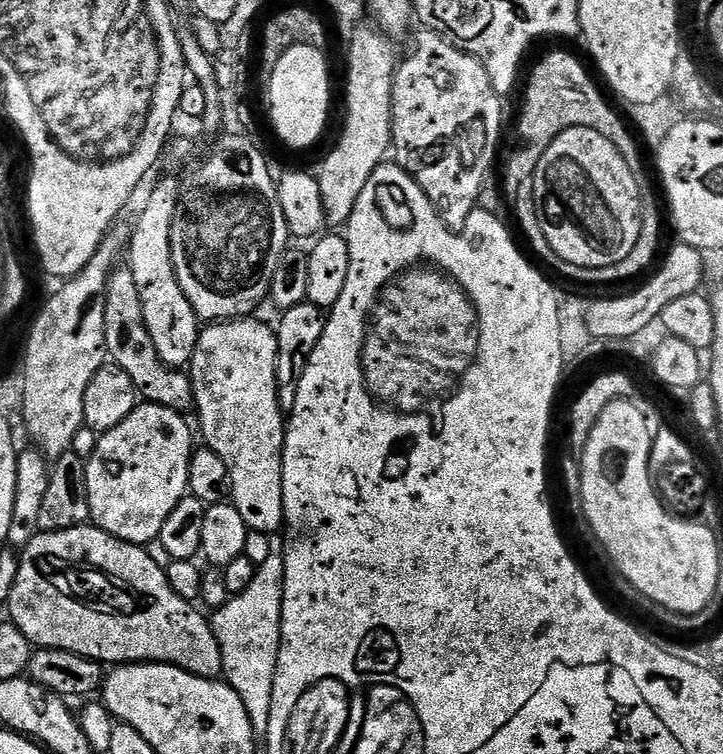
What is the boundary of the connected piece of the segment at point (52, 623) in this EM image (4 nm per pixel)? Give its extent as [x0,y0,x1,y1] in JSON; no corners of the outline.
[6,526,224,679]

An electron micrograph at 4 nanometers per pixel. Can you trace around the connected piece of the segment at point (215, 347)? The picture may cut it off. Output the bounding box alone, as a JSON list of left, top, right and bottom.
[190,318,285,533]

